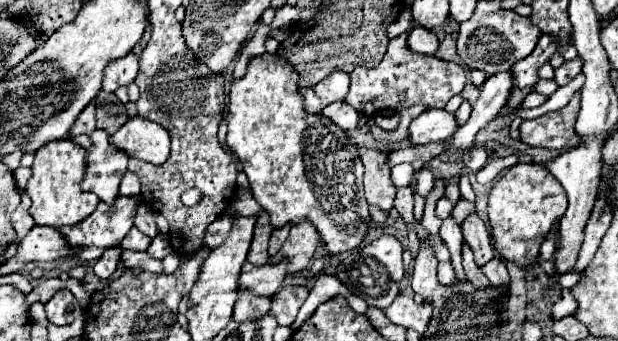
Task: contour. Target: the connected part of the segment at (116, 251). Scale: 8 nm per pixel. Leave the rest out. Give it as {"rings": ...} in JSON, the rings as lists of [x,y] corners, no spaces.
{"rings":[[[112,247],[112,249],[108,249],[98,261],[96,261],[96,265],[92,267],[94,269],[94,273],[100,277],[100,279],[110,279],[112,277],[112,273],[116,271],[116,267],[118,267],[118,257],[120,257],[120,247]]]}

